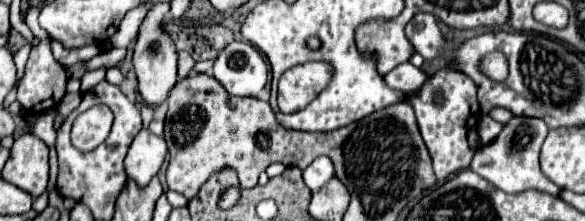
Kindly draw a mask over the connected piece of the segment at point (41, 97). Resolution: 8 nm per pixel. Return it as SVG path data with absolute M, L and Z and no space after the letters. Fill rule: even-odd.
M38 35L40 45L30 51L26 73L20 81L18 101L30 113L42 113L60 103L66 91L66 69L52 57L48 35Z

